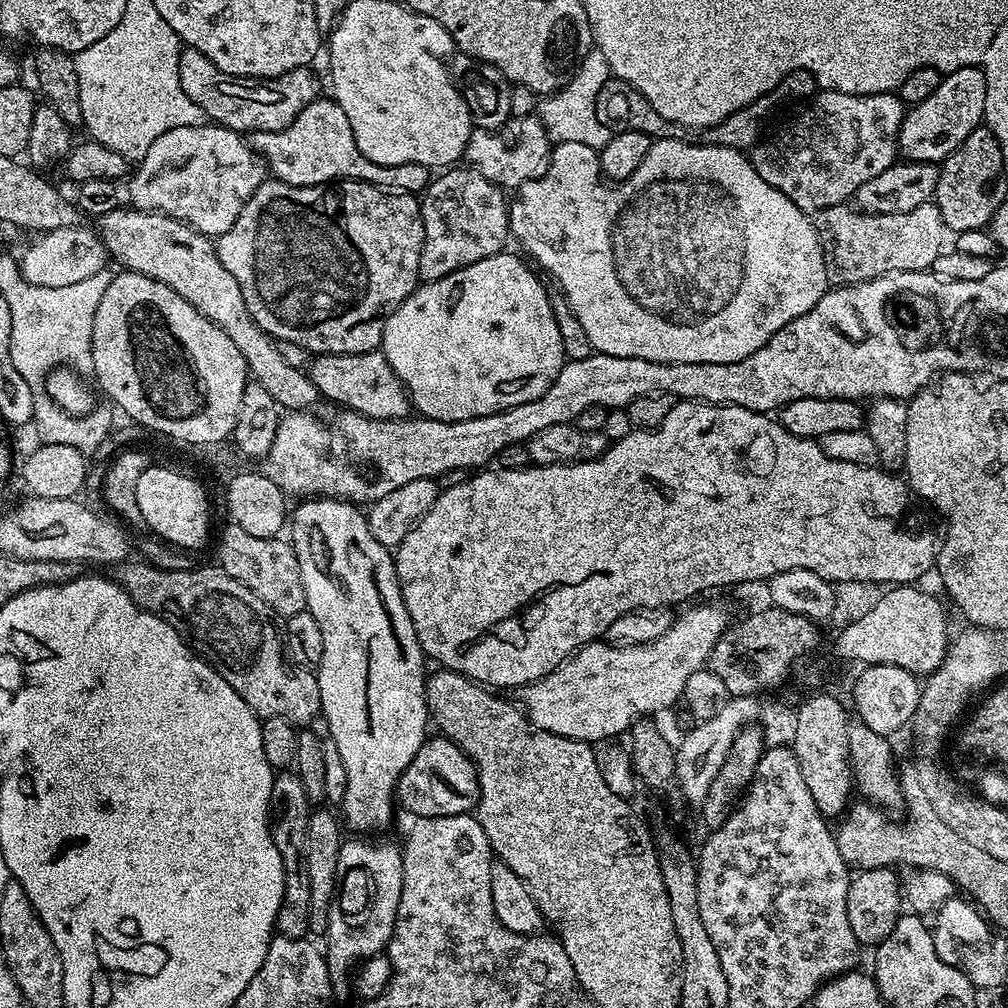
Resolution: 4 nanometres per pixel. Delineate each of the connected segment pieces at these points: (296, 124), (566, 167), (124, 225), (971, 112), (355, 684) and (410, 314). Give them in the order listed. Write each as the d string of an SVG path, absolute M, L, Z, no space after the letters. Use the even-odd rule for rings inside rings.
M317 98L286 126L277 132L251 133L250 143L257 156L264 161L267 171L275 179L294 186L310 186L311 184L327 185L329 182L345 180L364 180L367 184L377 184L398 192L423 193L430 183L430 170L418 162L402 162L398 166L386 166L370 162L358 150L358 142L354 142L354 130L350 130L350 122L346 122L346 114L342 114L342 106L338 106L331 98Z
M684 138L672 140L657 139L652 148L642 158L642 166L634 170L625 180L615 186L607 183L596 184L598 177L598 152L582 142L562 142L551 149L549 168L544 176L530 179L522 187L524 200L512 200L510 204L510 232L554 279L560 283L559 290L567 300L570 310L586 335L593 349L602 354L618 358L646 358L646 362L738 362L754 350L766 346L766 342L782 326L794 322L806 314L828 291L830 285L820 239L815 223L809 213L798 210L786 194L774 190L762 182L758 170L754 170L751 159L736 148L720 148L718 145L706 145L699 142L687 144Z
M121 206L110 210L110 214L99 216L98 231L104 249L113 261L120 263L121 269L146 274L146 278L154 278L170 286L170 290L182 294L194 310L224 331L230 342L242 350L251 379L261 384L281 409L303 412L315 409L315 404L321 403L321 394L314 386L311 375L290 366L290 362L282 358L277 341L254 322L242 298L242 290L238 290L238 282L234 282L234 274L222 266L215 243L209 237L173 216L144 212L131 206Z
M963 68L947 73L925 100L909 107L900 127L898 152L905 161L939 165L982 124L986 106L986 85L980 68Z
M304 498L299 501L297 508L293 507L290 512L290 532L292 528L292 536L290 535L290 543L293 550L296 551L298 558L298 570L302 570L302 586L306 590L306 610L314 618L314 622L318 622L318 630L322 630L322 662L316 672L316 677L320 683L320 707L322 709L322 720L329 724L327 735L334 742L334 746L338 750L338 754L342 758L342 766L346 766L346 794L344 795L344 803L342 805L342 820L345 825L348 824L353 828L356 834L376 834L379 828L384 828L392 820L392 804L394 808L394 797L396 795L396 783L400 780L400 775L406 770L406 766L410 766L410 762L414 758L414 754L418 754L418 750L424 745L426 737L429 735L430 717L428 714L428 701L424 699L424 685L426 683L426 671L424 672L424 664L426 665L426 657L423 650L420 649L418 638L414 634L414 622L410 622L410 614L406 614L406 606L404 599L400 593L400 583L396 577L396 562L393 553L386 546L382 546L382 542L378 542L378 538L374 538L374 534L370 534L370 526L368 525L368 517L357 505L347 500L333 500L331 498Z
M505 250L494 254L490 258L482 258L482 262L474 262L474 266L466 266L462 270L454 270L454 274L446 274L446 278L438 278L421 283L398 305L390 314L384 327L382 351L390 362L394 374L401 380L410 397L410 404L416 408L421 417L442 422L458 422L479 416L489 416L495 412L506 410L510 406L518 406L522 402L534 402L558 378L562 366L566 363L562 348L561 335L555 322L552 310L552 298L544 290L539 278L523 264L516 256L511 256L511 251Z

